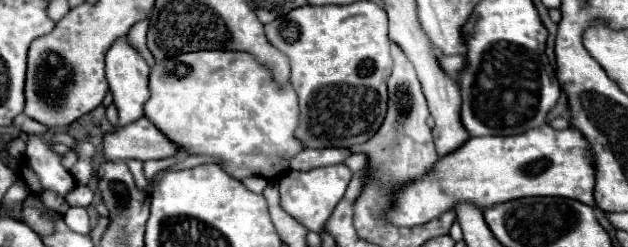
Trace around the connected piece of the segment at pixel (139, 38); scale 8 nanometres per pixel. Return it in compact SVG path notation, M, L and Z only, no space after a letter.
M142 20L142 22L134 24L132 30L128 32L128 40L132 42L130 46L134 46L134 50L140 50L142 58L146 58L148 66L152 68L152 66L154 66L154 58L152 58L150 50L146 48L146 30L148 30L148 20Z

